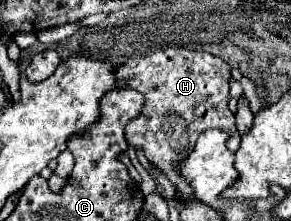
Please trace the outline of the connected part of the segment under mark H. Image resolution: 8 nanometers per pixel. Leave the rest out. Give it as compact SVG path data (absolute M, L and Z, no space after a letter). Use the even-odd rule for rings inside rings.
M168 47L128 59L116 71L116 79L122 87L136 89L146 97L142 115L132 119L126 127L126 141L134 149L142 149L144 157L176 183L176 191L180 191L184 199L194 199L194 191L180 175L180 161L192 153L196 139L206 129L220 127L236 135L236 117L228 109L230 65L210 53Z

